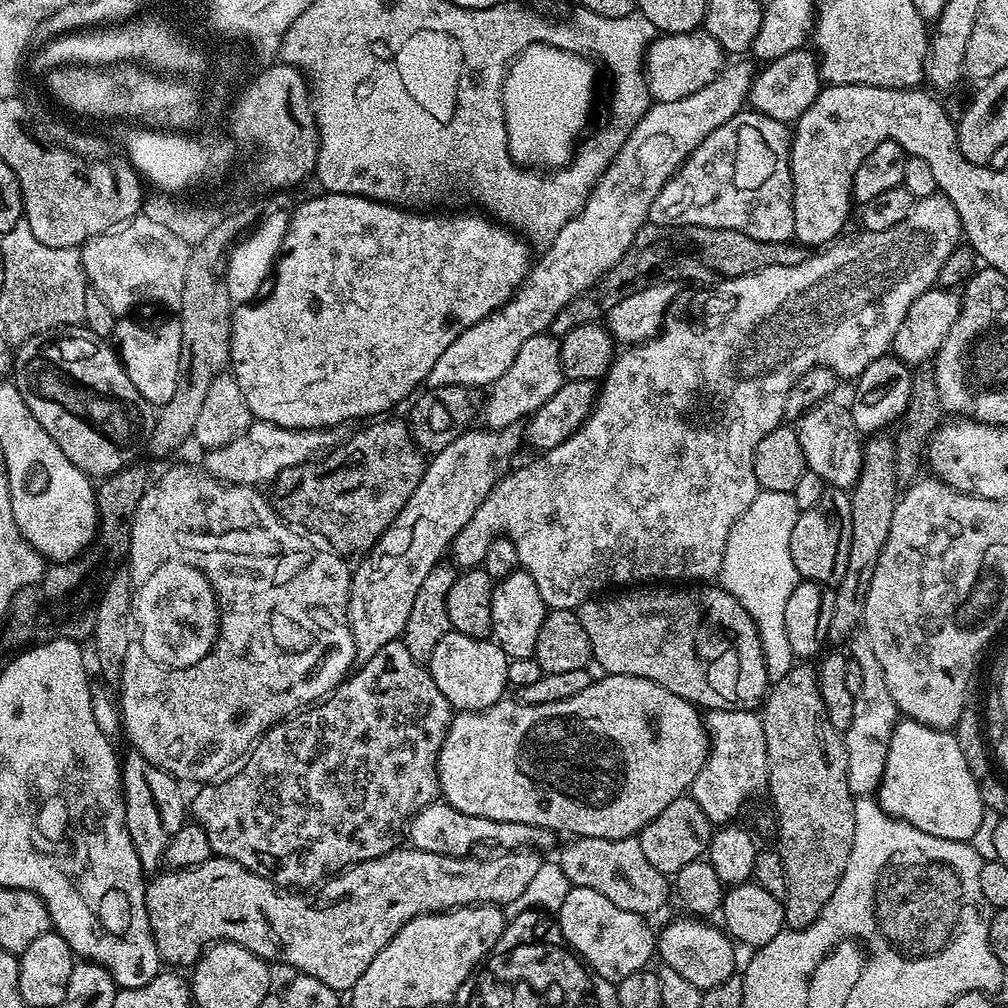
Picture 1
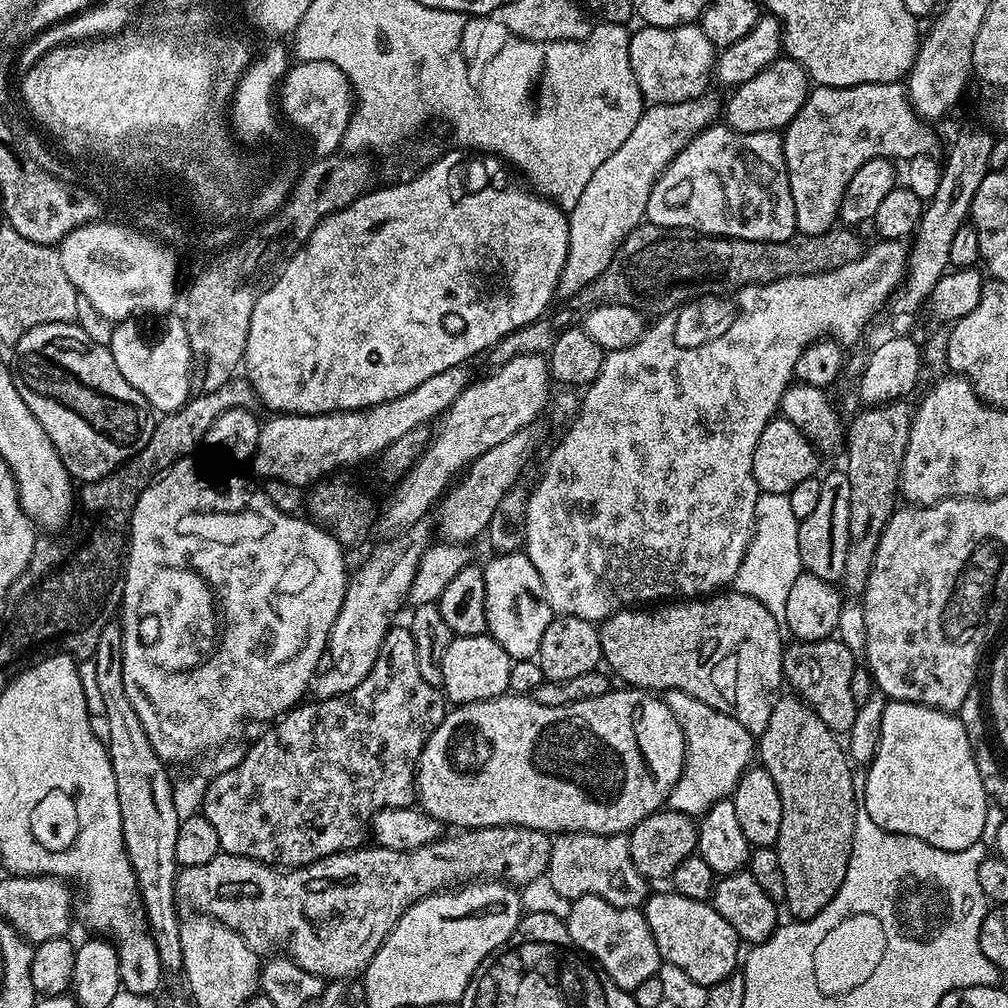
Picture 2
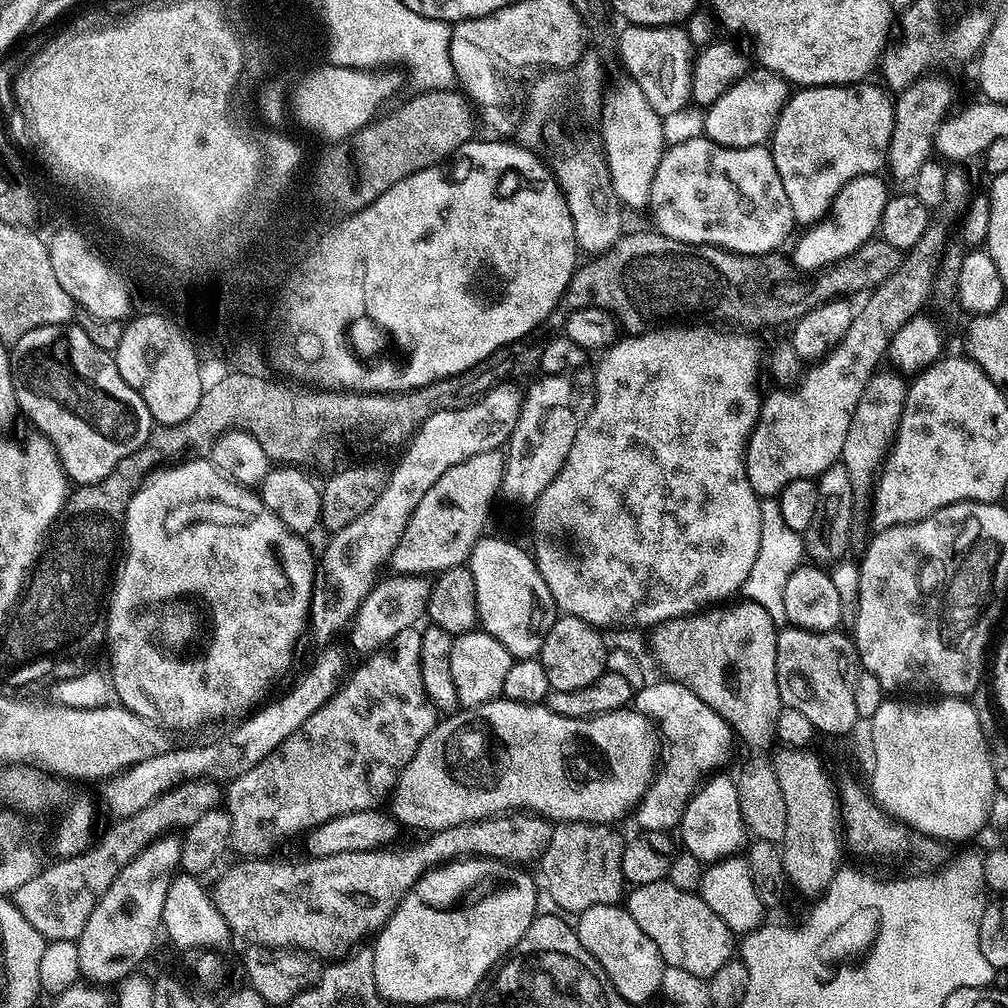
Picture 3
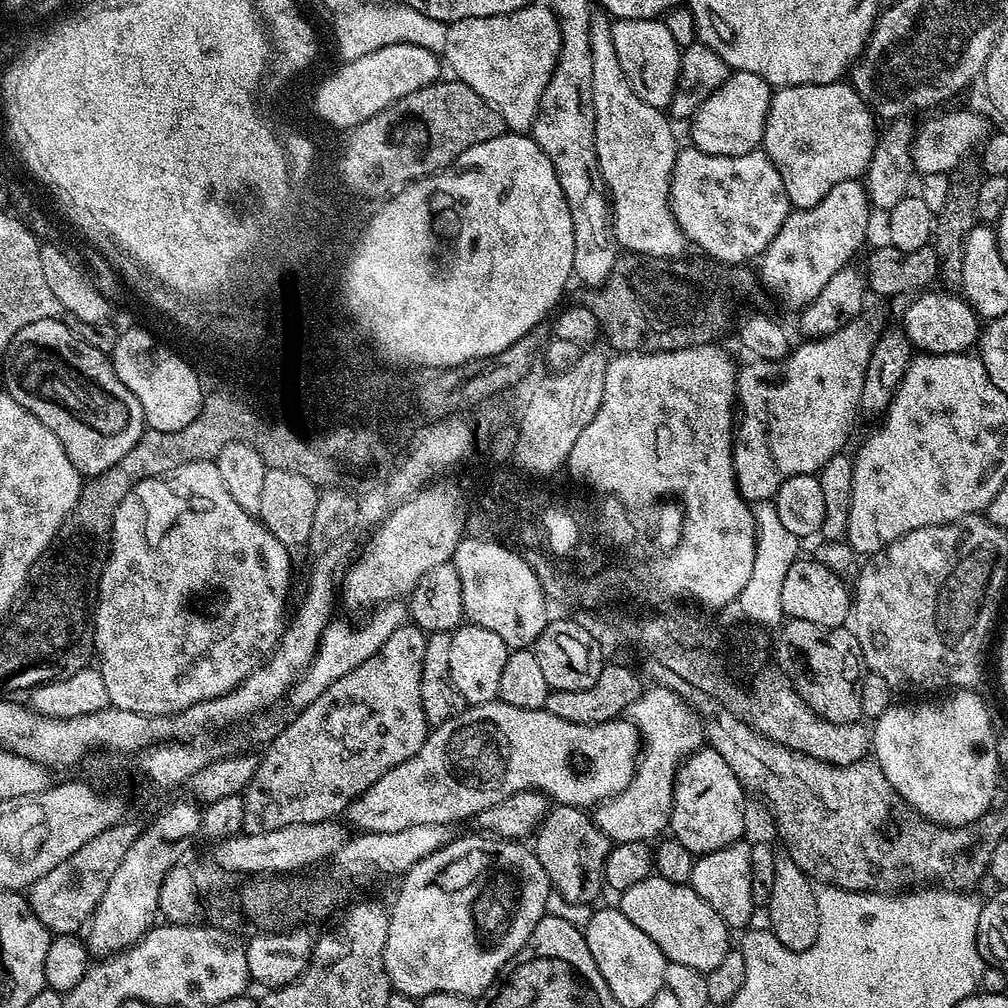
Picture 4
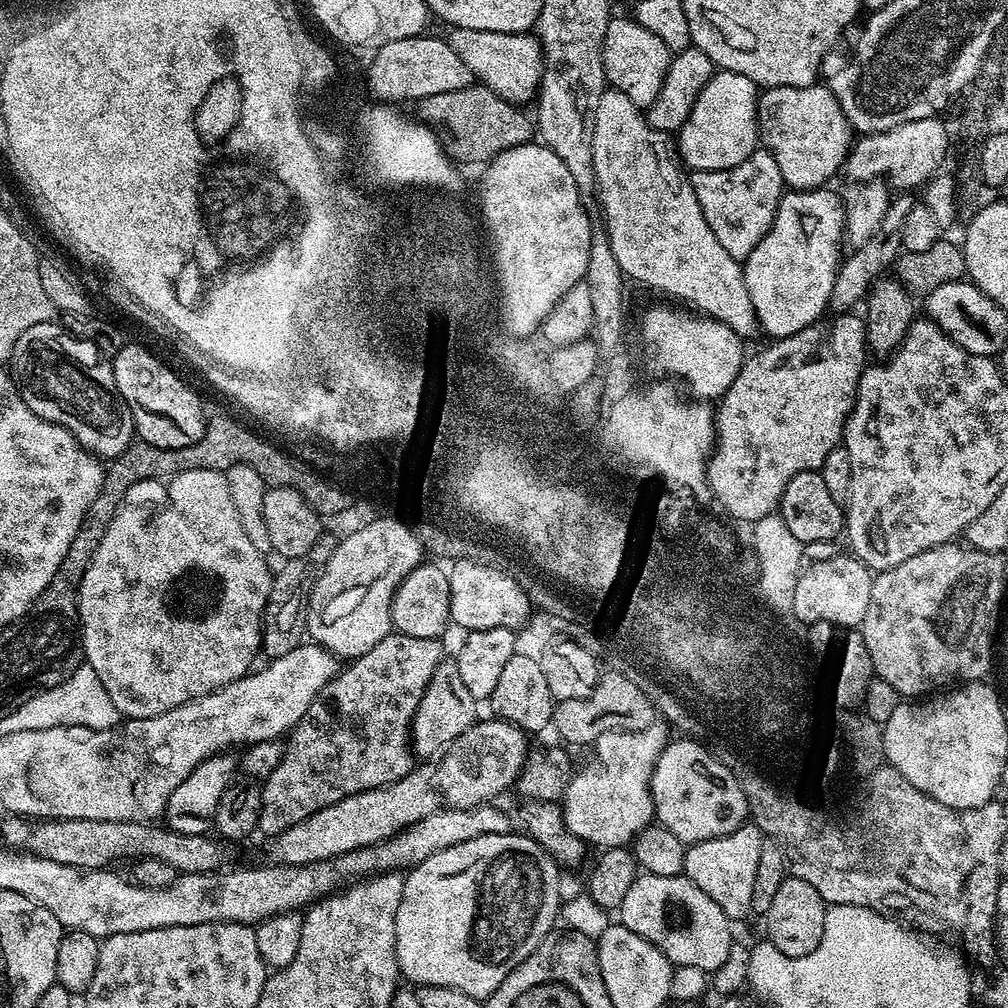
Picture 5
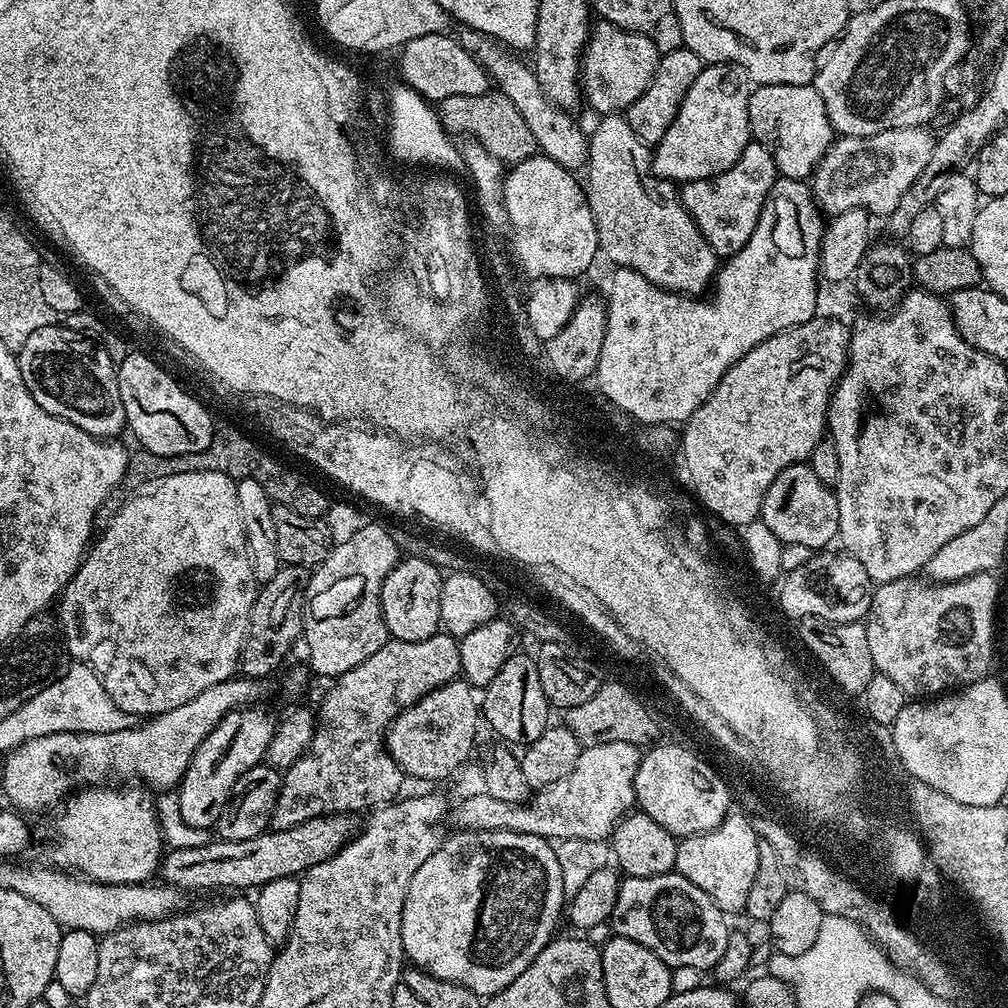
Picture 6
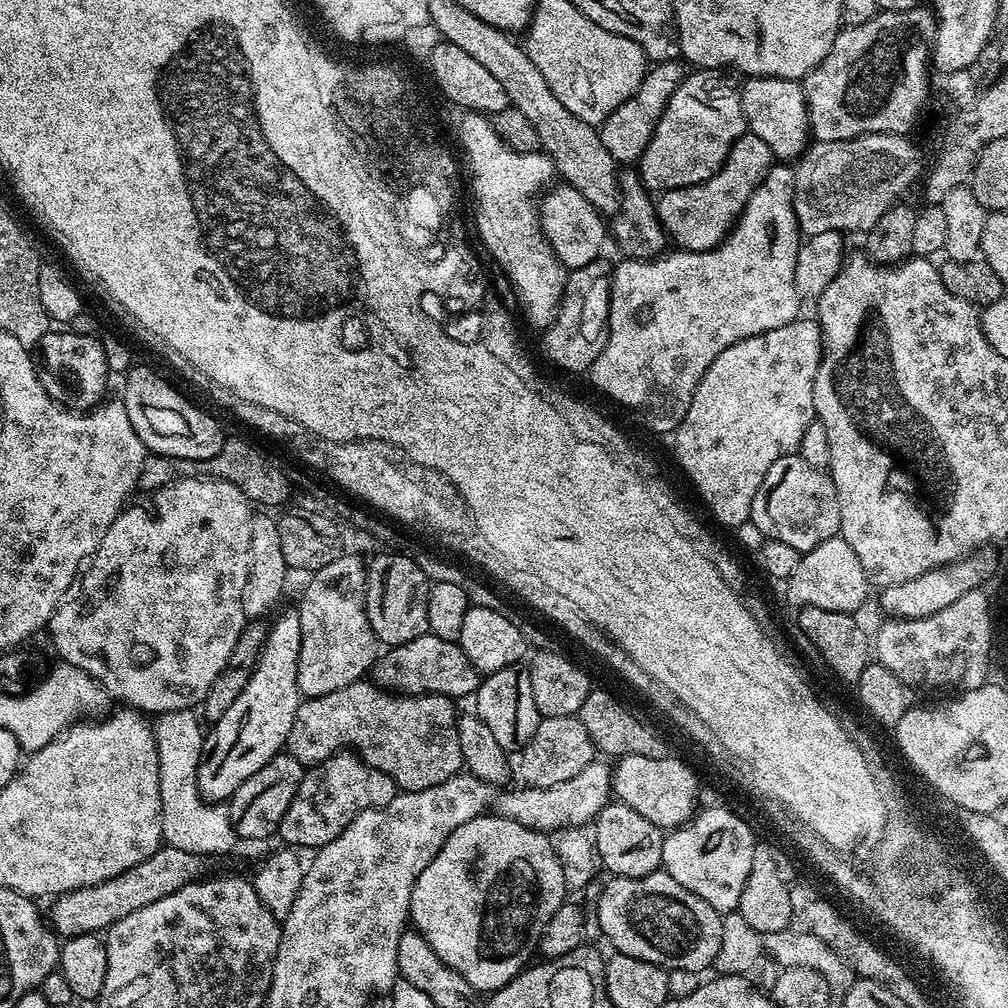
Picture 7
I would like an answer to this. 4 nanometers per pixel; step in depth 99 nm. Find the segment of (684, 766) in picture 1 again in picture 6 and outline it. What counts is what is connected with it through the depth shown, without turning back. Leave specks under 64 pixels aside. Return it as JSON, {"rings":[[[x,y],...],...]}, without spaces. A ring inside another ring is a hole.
{"rings":[[[344,814],[315,816],[290,830],[263,832],[242,842],[213,839],[197,848],[173,848],[163,857],[158,876],[163,883],[176,888],[252,888],[258,890],[266,882],[283,876],[299,877],[318,862],[326,862],[339,848],[352,839],[349,817]]]}

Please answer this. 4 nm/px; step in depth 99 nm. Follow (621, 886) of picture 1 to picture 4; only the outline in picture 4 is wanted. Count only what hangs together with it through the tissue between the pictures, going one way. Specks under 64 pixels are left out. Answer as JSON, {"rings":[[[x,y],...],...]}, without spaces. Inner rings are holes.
{"rings":[[[555,805],[537,829],[534,854],[546,870],[551,887],[572,906],[594,901],[604,890],[605,858],[612,842],[595,825],[593,817],[581,808]]]}

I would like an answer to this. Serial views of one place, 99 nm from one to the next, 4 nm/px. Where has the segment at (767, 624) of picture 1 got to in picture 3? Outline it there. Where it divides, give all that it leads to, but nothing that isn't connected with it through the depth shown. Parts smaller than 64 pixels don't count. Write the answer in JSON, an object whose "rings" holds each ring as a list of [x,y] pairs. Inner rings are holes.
{"rings":[[[761,499],[760,513],[762,514],[762,542],[758,546],[758,558],[754,558],[754,570],[750,570],[750,578],[746,578],[742,592],[747,599],[762,606],[762,610],[770,614],[770,618],[777,626],[784,626],[788,624],[788,619],[782,597],[790,574],[794,574],[794,570],[805,563],[804,538],[801,533],[790,530],[790,526],[786,526],[780,505],[775,499]]]}

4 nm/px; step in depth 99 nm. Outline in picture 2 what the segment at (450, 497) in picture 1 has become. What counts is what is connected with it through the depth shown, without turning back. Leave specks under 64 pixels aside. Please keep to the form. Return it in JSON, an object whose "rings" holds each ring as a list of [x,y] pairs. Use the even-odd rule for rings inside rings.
{"rings":[[[419,522],[407,532],[393,535],[389,539],[392,541],[382,545],[365,562],[364,568],[351,575],[342,610],[338,610],[338,618],[328,635],[328,661],[317,671],[312,681],[310,692],[315,699],[325,700],[346,694],[354,690],[354,686],[358,686],[366,674],[370,674],[370,666],[374,666],[374,658],[378,658],[378,650],[382,650],[382,642],[389,628],[393,627],[395,620],[392,619],[396,611],[408,600],[418,562],[429,548],[430,538],[425,524]]]}

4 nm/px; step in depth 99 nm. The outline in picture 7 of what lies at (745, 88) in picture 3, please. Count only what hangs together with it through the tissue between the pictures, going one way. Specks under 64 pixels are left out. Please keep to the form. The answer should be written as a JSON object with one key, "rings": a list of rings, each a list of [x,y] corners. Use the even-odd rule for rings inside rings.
{"rings":[[[722,68],[692,70],[674,90],[638,161],[638,175],[645,188],[659,194],[694,186],[706,182],[724,165],[734,142],[746,131],[740,88],[727,75]]]}

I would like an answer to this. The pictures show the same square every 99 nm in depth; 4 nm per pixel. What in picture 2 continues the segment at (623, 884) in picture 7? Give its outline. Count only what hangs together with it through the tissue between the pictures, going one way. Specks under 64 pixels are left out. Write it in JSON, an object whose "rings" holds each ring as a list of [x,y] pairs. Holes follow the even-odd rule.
{"rings":[[[671,890],[653,891],[644,901],[642,911],[650,926],[650,934],[654,934],[654,942],[658,946],[663,963],[679,966],[688,977],[694,978],[694,982],[702,982],[702,986],[708,989],[722,982],[722,978],[726,978],[731,972],[737,971],[742,960],[741,938],[734,926],[730,926],[730,922],[726,922],[726,918],[722,918],[722,914],[718,914],[718,910],[714,910],[708,900],[686,898]]]}

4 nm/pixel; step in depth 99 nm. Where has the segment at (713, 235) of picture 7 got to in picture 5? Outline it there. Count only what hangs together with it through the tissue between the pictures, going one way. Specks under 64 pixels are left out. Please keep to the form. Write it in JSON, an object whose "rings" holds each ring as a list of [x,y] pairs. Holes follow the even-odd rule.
{"rings":[[[766,150],[752,152],[746,162],[738,162],[738,166],[730,170],[697,172],[691,177],[690,186],[702,210],[702,218],[706,218],[710,230],[714,230],[714,238],[722,242],[726,254],[741,262],[747,260],[754,246],[758,246],[770,230],[780,197],[786,191],[782,174],[778,174],[778,162],[774,162]]]}

